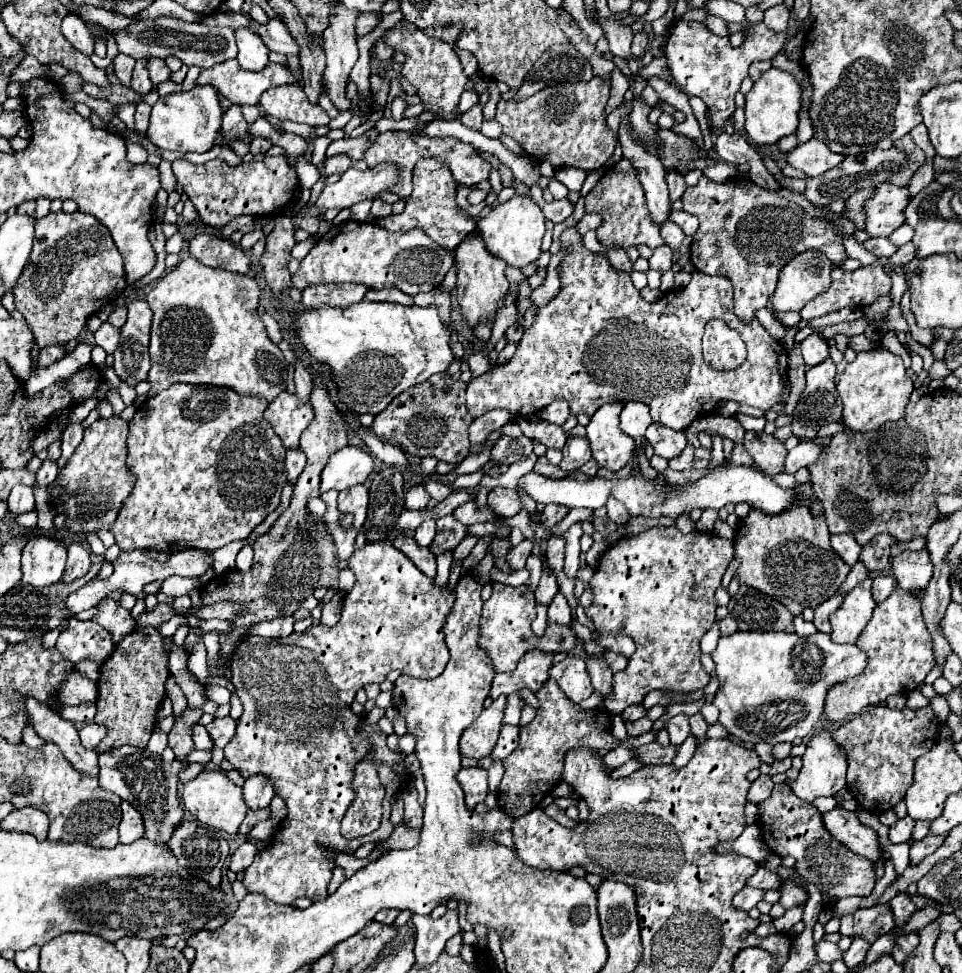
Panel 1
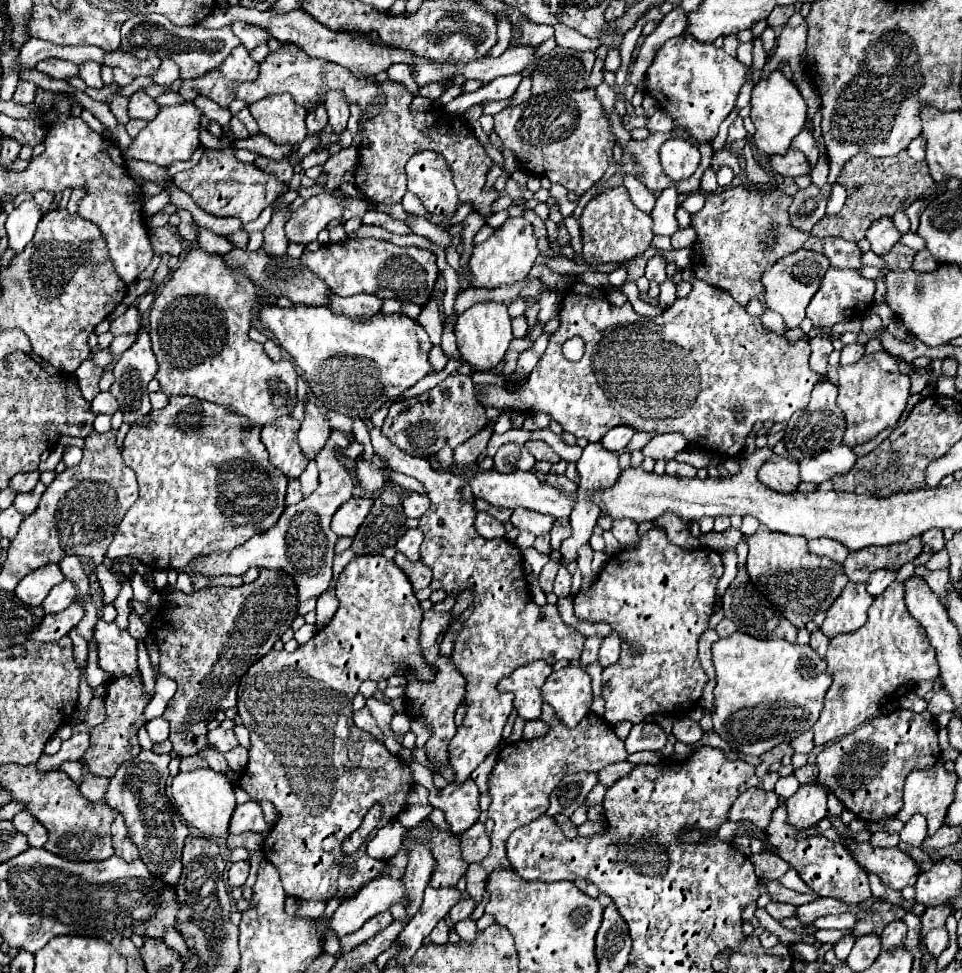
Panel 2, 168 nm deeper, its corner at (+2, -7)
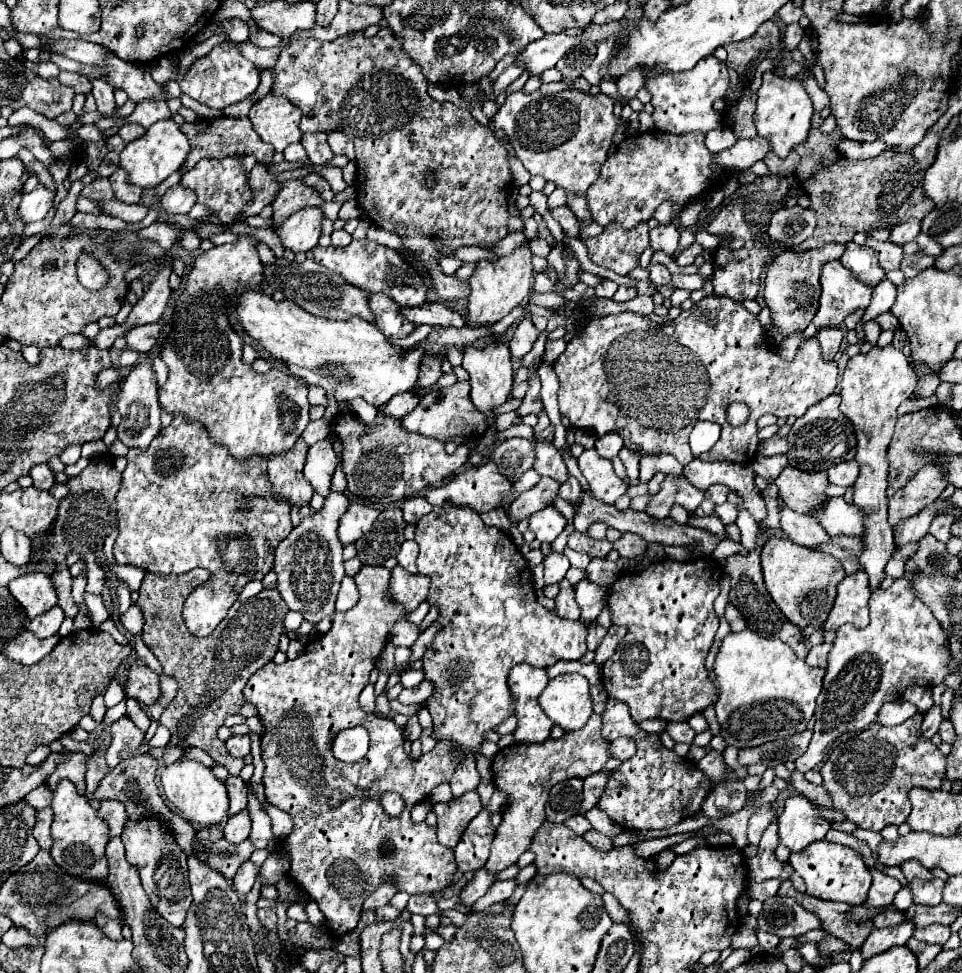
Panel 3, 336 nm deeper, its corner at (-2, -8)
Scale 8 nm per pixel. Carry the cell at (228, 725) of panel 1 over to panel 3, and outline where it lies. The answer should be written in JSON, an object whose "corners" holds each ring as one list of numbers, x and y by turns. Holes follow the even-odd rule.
{"corners":[[232,735,226,741,226,749,232,757,246,757,250,753,250,735]]}

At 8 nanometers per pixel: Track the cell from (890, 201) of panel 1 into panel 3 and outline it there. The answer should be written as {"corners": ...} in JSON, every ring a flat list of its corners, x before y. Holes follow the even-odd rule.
{"corners":[[866,237,866,247,870,247,870,249,876,251,880,267,884,271,892,271,892,269,900,267,900,261,902,261,902,247,900,245,894,245,890,241,880,243,880,241,872,239,872,237]]}

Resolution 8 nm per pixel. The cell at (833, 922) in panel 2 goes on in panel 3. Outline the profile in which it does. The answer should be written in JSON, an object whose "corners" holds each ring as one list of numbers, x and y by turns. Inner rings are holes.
{"corners":[[770,897,764,901,764,909,758,915,758,929,782,937,798,937,812,929,820,929,820,919,810,911,804,911,794,899]]}

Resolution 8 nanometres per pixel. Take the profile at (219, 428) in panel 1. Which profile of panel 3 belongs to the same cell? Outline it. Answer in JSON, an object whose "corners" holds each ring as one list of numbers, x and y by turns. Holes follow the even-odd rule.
{"corners":[[180,415,160,431,144,453,132,449,126,459,118,491,120,535,114,543,114,559,118,565,134,565,160,577,182,575,194,567,208,569,212,579,188,596,183,609,188,629,198,637,206,637,218,627,218,623,228,615,232,603,238,599,232,587,262,581,264,575,274,569,272,549,276,549,276,543,286,539,292,531,290,507,284,501,274,501,264,457,236,461,228,455,226,447,218,447,208,441,208,431,200,427,200,423,186,423]]}

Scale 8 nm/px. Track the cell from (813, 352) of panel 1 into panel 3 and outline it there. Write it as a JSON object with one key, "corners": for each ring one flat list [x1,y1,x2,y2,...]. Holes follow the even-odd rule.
{"corners":[[824,327,824,329,820,329,818,331,818,341,820,341,820,345,822,345,822,355,824,355,824,359,834,359,834,355,838,353,838,349,840,349,840,343,842,343,842,339,844,339,844,333,838,329,838,327]]}

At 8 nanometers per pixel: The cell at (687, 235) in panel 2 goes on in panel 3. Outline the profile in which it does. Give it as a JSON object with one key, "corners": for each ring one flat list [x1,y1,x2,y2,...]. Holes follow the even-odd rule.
{"corners":[[694,243,694,245,690,245,688,249,684,249,680,255,678,255,678,259,676,259,676,263,680,265,680,267,686,267,686,265,692,265,694,263,694,259,698,257,698,255,702,255,702,247,698,245,698,243]]}

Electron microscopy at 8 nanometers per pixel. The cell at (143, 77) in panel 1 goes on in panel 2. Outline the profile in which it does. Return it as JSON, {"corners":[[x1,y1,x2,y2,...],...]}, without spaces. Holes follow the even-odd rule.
{"corners":[[138,90,130,96,130,104,128,104,128,114,130,118,144,118,144,120,152,120,158,114,158,104,144,92]]}

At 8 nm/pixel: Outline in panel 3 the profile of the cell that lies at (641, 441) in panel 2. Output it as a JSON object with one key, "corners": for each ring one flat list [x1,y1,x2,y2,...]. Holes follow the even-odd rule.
{"corners":[[622,447,618,457,622,459,624,467,626,467,626,475,628,479,636,479,638,477,638,467,640,467,640,453,638,451,632,451,628,447]]}

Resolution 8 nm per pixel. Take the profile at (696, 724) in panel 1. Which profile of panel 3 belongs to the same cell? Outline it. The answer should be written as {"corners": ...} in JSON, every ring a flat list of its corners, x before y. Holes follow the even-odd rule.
{"corners":[[666,723,666,733,676,741,676,743,692,743,694,731,690,729,688,723]]}

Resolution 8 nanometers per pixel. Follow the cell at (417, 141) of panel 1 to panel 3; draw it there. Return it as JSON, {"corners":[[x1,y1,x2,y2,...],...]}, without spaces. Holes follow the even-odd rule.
{"corners":[[380,29,370,39,364,37,364,33,352,33,352,35,338,37,334,41,318,41,318,39,292,41,288,47,282,49,280,59,278,59,278,63,276,63,276,67,272,71,276,73,276,79,274,79,274,85,272,85,272,93,286,97,290,103,300,107,300,111,304,113,302,115,302,123,300,123,300,131,302,133,344,131,344,135,348,135,354,141,356,157,362,157,362,159,356,159,356,167,358,167,358,173,360,173,360,175,356,175,356,203,358,203,358,209,362,211,362,215,368,217,374,225,378,225,378,227,382,227,386,231,392,231,392,233,402,237,402,249,408,251,412,257,416,257,426,267,426,271,428,271,428,275,432,279,432,289,434,289,434,293,440,299,444,299,444,301,446,299,466,299,470,295,468,283,460,281,458,277,450,277,450,275,442,273,440,257,444,257,444,253,440,251,440,247,434,245,432,237,438,237,450,251,456,251,458,247,470,247,470,245,488,249,488,247,494,247,500,239,506,237,508,197,510,197,510,191,512,191,512,171,510,171,510,163,508,163,508,151,494,137,494,131,490,127,480,125,470,115,470,111,466,111,466,109,462,109,462,107,458,107,454,103,438,103,438,101,434,101,428,95,428,91,426,91,428,89,428,79,422,75,420,65,402,49,402,41,392,33,392,29],[426,173,432,173,432,177,436,181,436,185,432,189,428,189,426,183,424,183,424,175]]}

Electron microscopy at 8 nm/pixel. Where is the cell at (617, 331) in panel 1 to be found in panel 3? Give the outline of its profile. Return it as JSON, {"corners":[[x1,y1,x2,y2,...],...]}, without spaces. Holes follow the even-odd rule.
{"corners":[[710,295,710,297,704,297,702,301,694,303,694,307,690,311,682,311,680,317,676,317,674,321,668,321,668,323,656,323,656,321,650,321,648,317,642,317,642,315,636,315,636,313,622,313,622,315,608,315,608,317,600,317,600,319,590,319,588,325,582,329,580,335,572,337,566,351,560,355,560,359,556,361,554,365,554,371,558,375,558,381,560,381,560,391,558,391,558,403,560,403,560,413,564,417,570,419,572,427,576,429,588,429,592,431,596,437,602,437,604,433,608,431,618,431,618,433,624,433,626,431,626,447,628,449,636,449,638,453,642,455,660,455,660,453,670,453,674,455,682,465,688,465,694,457,692,457,692,451,690,451,690,445,688,445,688,435,690,431,694,429,694,425,698,421,714,421,722,427,724,435,720,435,718,443,714,445,714,449,710,449,708,453,702,453,700,459,702,461,730,461,730,463,750,463,756,453,758,453,758,429,756,429,756,421,758,417,766,415,766,413,772,413,776,417,802,417,808,407,820,403,820,399,828,397,834,393,836,389,836,377,838,377,838,365,834,361,826,361,822,357,822,351,820,351,820,343,818,339,810,339,806,341,798,353,796,353,796,359,794,361,784,361,778,353,770,351,768,345,766,345,766,339,764,339,764,329,758,321,756,315,748,313,738,301,732,301,732,299,726,299,726,297,718,297,718,295],[730,403,744,403,750,407,750,415,748,415,748,421,740,427,734,427,728,423,728,417,726,417,726,409]]}

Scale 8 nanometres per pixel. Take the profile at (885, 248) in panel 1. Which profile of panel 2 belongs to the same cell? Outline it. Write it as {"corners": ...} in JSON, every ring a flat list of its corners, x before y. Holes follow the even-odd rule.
{"corners":[[896,244,888,254,882,256,884,264,888,266,888,270,908,270,912,266,912,258,914,258,914,250,910,250,904,244]]}

